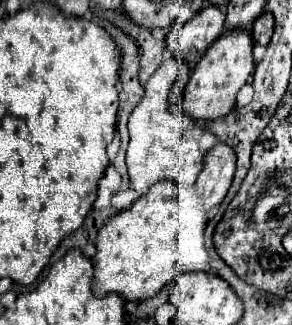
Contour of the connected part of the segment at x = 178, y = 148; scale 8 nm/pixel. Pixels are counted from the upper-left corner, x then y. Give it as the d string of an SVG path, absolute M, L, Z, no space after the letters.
M166 57L160 69L148 79L144 97L128 119L130 145L126 153L126 165L130 171L130 185L138 193L138 197L146 195L154 183L164 179L172 179L180 187L192 185L202 171L204 155L218 143L216 137L198 127L194 119L170 109L168 91L180 71L186 71L186 67L174 57Z

